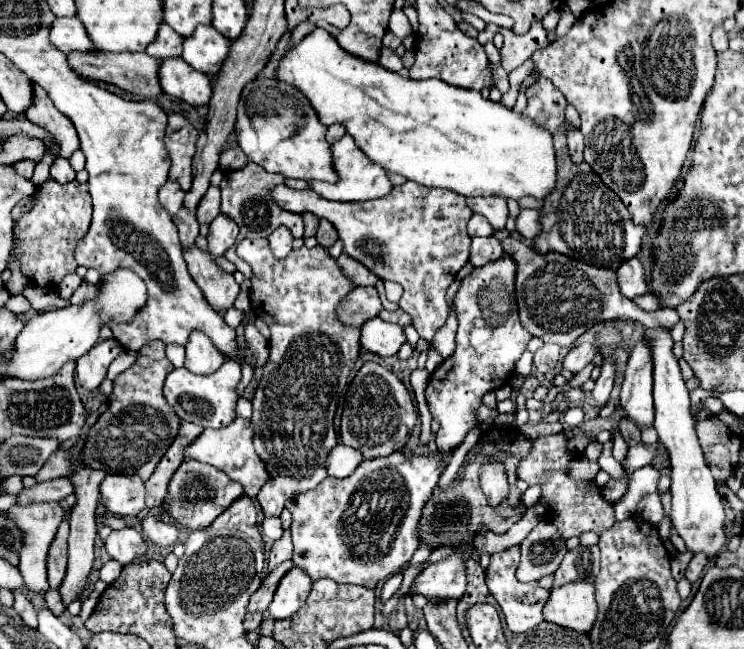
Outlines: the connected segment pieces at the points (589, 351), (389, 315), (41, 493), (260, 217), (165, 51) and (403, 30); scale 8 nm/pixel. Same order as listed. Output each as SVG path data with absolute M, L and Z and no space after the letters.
M582 343L582 345L576 345L574 349L568 351L568 355L564 357L564 367L570 371L570 373L578 373L582 371L596 355L596 347L592 343Z
M382 309L378 317L384 319L384 321L390 321L390 323L398 323L398 325L402 325L402 327L406 327L406 325L412 323L410 317L408 317L402 309L398 309L398 311L386 311L386 309Z
M52 479L36 483L34 487L24 487L16 497L18 505L32 505L42 501L60 501L72 493L72 483L68 479Z
M252 161L240 171L226 171L224 173L224 179L220 183L220 189L222 189L222 213L232 217L240 227L240 235L238 235L236 243L240 243L246 237L250 237L250 239L268 237L280 225L288 227L294 237L302 237L302 233L304 233L302 217L298 213L290 213L290 211L280 209L272 201L272 197L266 193L268 187L272 187L274 183L276 183L276 173L268 173L268 171L264 171L260 165L256 165Z
M162 23L160 29L158 29L156 41L152 41L146 47L146 53L156 57L156 59L178 57L180 55L180 41L182 41L182 37L174 29L170 29L166 23Z
M394 9L392 11L392 15L390 15L390 31L396 35L396 37L400 37L400 39L404 39L410 31L412 31L412 27L410 27L410 23L408 23L408 17L404 15L404 11L402 9Z

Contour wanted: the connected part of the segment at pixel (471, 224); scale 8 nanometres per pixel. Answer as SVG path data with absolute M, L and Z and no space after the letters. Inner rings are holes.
M474 213L468 221L468 235L470 237L488 237L488 235L492 235L492 225L488 225L488 221L484 221L484 217Z

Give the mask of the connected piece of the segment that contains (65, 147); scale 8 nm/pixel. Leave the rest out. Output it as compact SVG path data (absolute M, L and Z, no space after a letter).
M32 83L32 105L26 109L26 117L56 137L60 157L70 157L78 149L78 137L72 121L52 105L44 89L36 83Z

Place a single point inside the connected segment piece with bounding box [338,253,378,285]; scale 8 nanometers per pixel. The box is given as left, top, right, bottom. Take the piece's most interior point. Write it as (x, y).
(363, 275)

